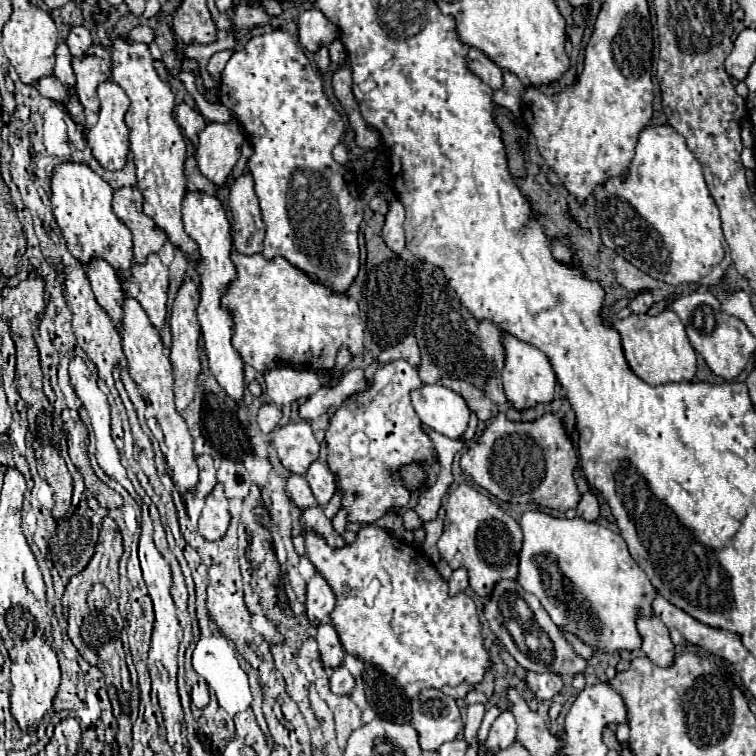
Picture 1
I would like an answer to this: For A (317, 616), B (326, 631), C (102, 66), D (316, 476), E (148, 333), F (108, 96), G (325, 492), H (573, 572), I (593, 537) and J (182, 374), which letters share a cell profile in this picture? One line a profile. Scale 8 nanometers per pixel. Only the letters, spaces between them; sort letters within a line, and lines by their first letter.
A
B
C
D G
E
F
H I
J

